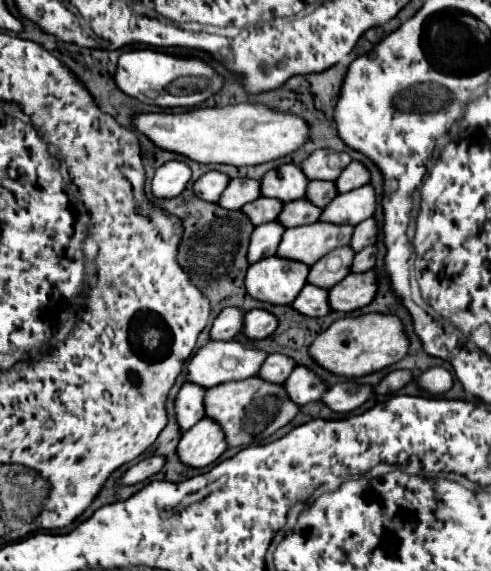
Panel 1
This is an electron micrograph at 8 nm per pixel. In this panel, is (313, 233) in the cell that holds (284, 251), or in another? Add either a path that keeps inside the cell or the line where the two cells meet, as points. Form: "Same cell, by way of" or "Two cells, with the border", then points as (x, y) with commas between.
Same cell, by way of (292, 252)

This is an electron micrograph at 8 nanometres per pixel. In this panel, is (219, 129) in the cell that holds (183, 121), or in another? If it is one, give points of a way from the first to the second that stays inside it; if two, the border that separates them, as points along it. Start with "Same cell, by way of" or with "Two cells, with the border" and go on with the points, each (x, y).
Same cell, by way of (201, 129)

